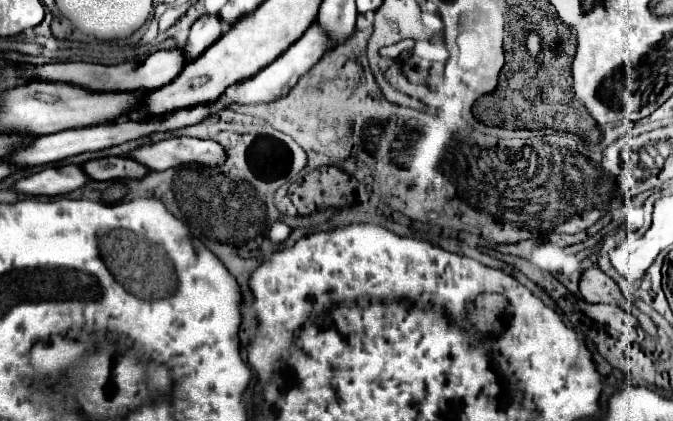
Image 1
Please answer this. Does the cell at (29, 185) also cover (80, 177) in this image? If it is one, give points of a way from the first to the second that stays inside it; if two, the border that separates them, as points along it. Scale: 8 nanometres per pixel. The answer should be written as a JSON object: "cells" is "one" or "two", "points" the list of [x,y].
{"cells":"one","points":[[54,182]]}

